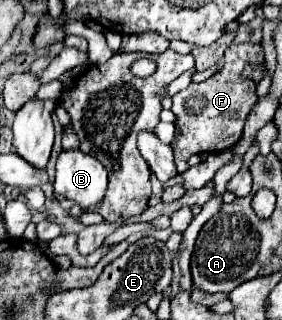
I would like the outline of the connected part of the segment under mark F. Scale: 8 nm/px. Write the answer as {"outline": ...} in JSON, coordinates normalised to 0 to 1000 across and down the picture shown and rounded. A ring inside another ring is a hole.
{"outline":[[[823,141],[801,153],[801,209],[780,228],[716,259],[681,259],[667,278],[610,303],[610,347],[624,353],[624,378],[638,397],[638,422],[610,441],[631,541],[652,541],[667,528],[660,503],[674,484],[801,472],[830,459],[830,447],[844,447],[844,434],[858,428],[872,359],[887,353],[887,334],[915,316],[901,253],[865,247],[851,228],[872,191],[929,191],[929,178],[936,172],[922,141]]]}

